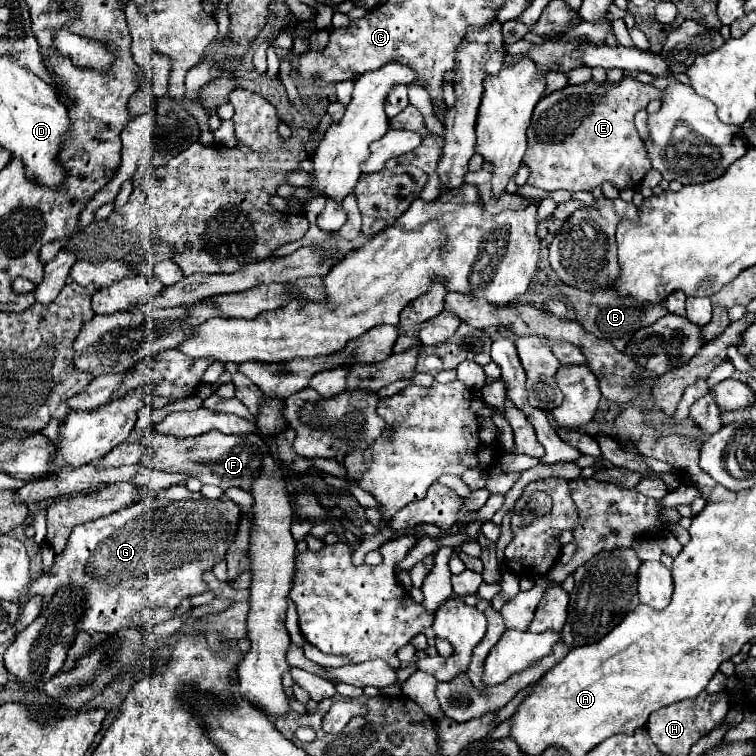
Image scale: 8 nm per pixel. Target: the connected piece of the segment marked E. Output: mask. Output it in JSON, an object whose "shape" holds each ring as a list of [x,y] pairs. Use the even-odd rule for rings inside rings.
{"shape":[[[625,73],[619,83],[597,83],[595,79],[581,83],[581,85],[567,85],[565,89],[559,89],[555,93],[545,95],[533,113],[531,129],[527,129],[529,147],[523,157],[527,163],[531,175],[529,185],[541,187],[545,191],[593,191],[595,187],[601,187],[605,181],[609,181],[619,191],[629,187],[637,189],[643,181],[645,173],[651,169],[651,159],[647,155],[647,149],[633,125],[633,117],[637,111],[645,109],[649,101],[663,99],[665,91],[657,89],[647,83],[639,83],[633,75]]]}

